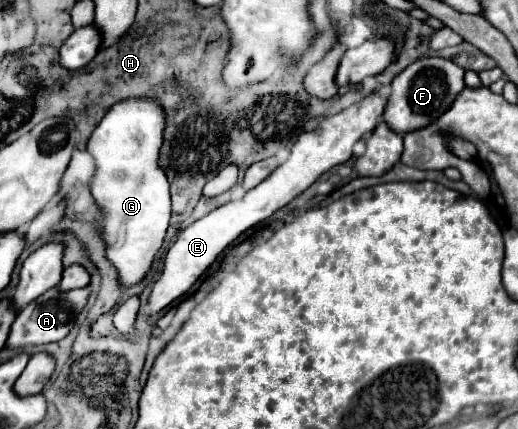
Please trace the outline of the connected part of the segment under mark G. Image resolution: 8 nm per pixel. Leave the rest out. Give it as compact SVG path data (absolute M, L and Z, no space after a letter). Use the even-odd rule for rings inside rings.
M129 98L115 104L93 130L87 152L95 160L95 174L89 182L89 190L97 202L101 212L99 230L101 238L107 244L105 258L117 270L117 282L121 288L131 288L139 284L151 270L155 254L159 252L171 216L171 196L169 196L169 182L159 168L159 148L163 144L163 128L165 128L165 114L163 108L155 98Z

